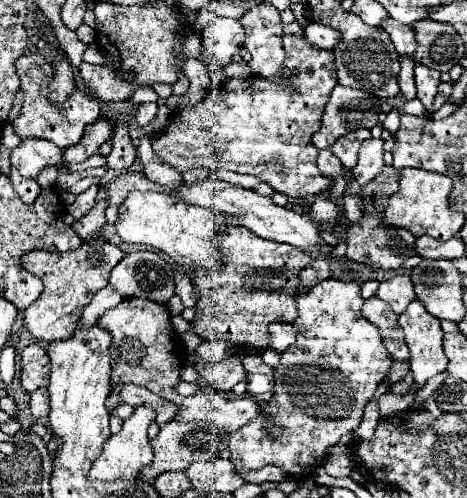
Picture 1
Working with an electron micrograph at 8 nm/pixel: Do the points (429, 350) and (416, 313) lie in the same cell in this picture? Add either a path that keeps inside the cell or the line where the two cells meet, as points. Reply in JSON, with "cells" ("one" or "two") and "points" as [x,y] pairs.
{"cells":"one","points":[[425,330],[416,320]]}

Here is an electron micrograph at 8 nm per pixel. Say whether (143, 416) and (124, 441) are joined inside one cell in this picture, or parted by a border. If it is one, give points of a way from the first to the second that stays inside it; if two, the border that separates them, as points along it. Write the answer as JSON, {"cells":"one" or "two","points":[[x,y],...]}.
{"cells":"one","points":[[124,437]]}

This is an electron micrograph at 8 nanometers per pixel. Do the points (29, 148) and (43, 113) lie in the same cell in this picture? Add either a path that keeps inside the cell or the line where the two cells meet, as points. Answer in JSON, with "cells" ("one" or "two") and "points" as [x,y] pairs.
{"cells":"two","points":[[22,140],[29,138],[43,139],[46,141],[51,141],[52,143],[54,143],[54,145],[61,147],[63,150]]}

